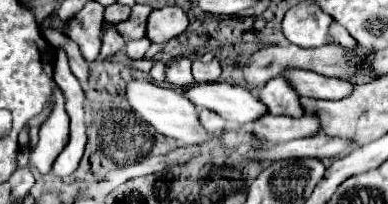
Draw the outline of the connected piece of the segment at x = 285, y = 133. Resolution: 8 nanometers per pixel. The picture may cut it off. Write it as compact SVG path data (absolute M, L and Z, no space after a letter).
M304 114L302 118L290 118L290 116L270 116L258 118L254 122L254 134L256 138L264 138L264 142L288 142L296 138L306 138L300 134L318 134L318 118L314 114Z

